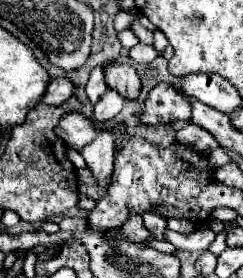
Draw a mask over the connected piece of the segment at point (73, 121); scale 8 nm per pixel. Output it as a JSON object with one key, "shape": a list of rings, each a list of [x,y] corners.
{"shape":[[[70,113],[66,115],[60,125],[56,127],[56,135],[62,137],[66,141],[66,145],[70,145],[72,149],[76,149],[78,153],[82,151],[84,145],[88,145],[96,133],[100,133],[102,129],[96,129],[96,125],[84,117],[82,113]]]}

